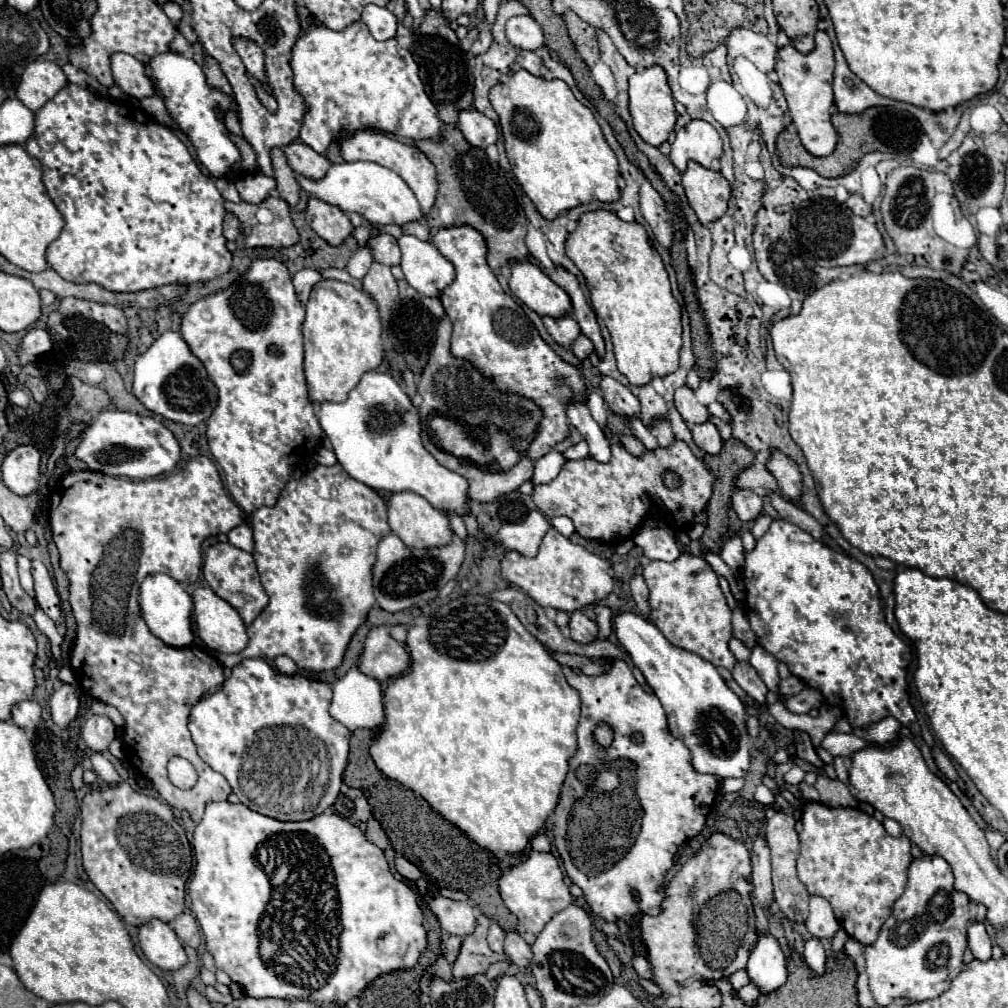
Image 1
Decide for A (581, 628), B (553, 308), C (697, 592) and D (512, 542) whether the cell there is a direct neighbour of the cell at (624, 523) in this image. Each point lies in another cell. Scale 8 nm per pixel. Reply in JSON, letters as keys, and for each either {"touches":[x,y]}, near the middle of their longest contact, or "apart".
{"A":"apart","B":"apart","C":"apart","D":{"touches":[540,511]}}

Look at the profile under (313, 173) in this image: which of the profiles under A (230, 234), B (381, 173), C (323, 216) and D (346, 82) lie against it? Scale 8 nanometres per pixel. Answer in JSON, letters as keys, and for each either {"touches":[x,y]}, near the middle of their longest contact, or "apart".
{"A":"apart","B":{"touches":[314,180]},"C":"apart","D":{"touches":[310,147]}}

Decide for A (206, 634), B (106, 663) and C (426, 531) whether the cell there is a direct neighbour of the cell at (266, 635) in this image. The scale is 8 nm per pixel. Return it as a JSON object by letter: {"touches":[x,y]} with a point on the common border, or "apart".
{"A":{"touches":[235,652]},"B":{"touches":[218,661]},"C":{"touches":[387,516]}}

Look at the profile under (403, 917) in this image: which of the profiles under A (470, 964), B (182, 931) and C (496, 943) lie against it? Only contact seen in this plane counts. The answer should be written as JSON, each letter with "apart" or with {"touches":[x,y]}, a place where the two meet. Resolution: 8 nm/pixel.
{"A":"apart","B":{"touches":[199,926]},"C":"apart"}

